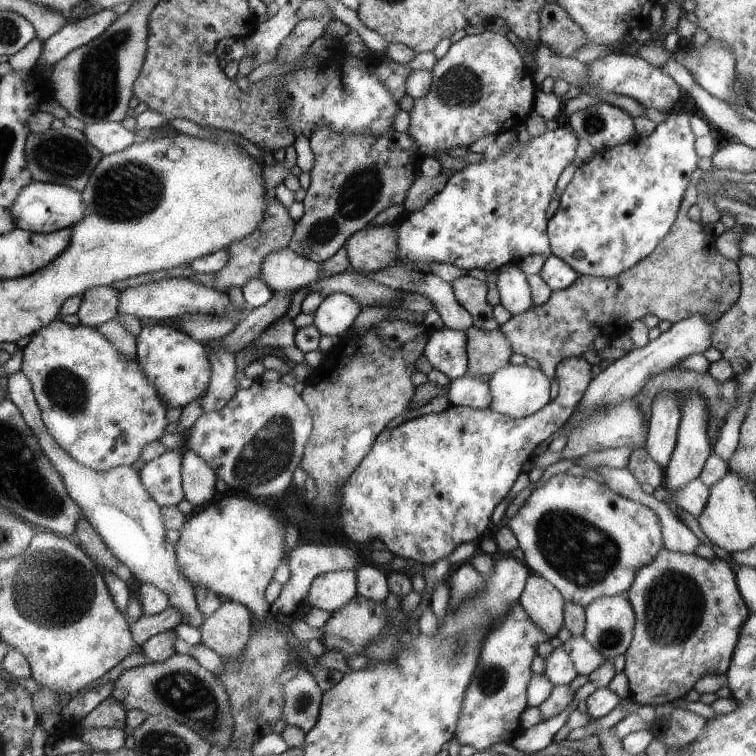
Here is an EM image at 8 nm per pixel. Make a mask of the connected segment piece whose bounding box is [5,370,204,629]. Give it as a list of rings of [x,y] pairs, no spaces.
[[[17,370],[6,378],[6,398],[19,410],[22,420],[38,438],[38,443],[45,451],[51,464],[62,478],[63,488],[67,496],[81,510],[81,517],[93,526],[106,548],[118,558],[140,583],[148,583],[159,588],[166,596],[168,606],[179,610],[182,624],[189,624],[199,629],[204,617],[198,612],[194,600],[194,587],[187,582],[177,564],[175,546],[165,540],[166,529],[161,520],[161,506],[147,494],[145,486],[141,486],[138,470],[131,466],[115,466],[105,471],[93,471],[81,466],[67,455],[49,435],[41,421],[41,410],[32,394],[29,380],[22,371]]]

